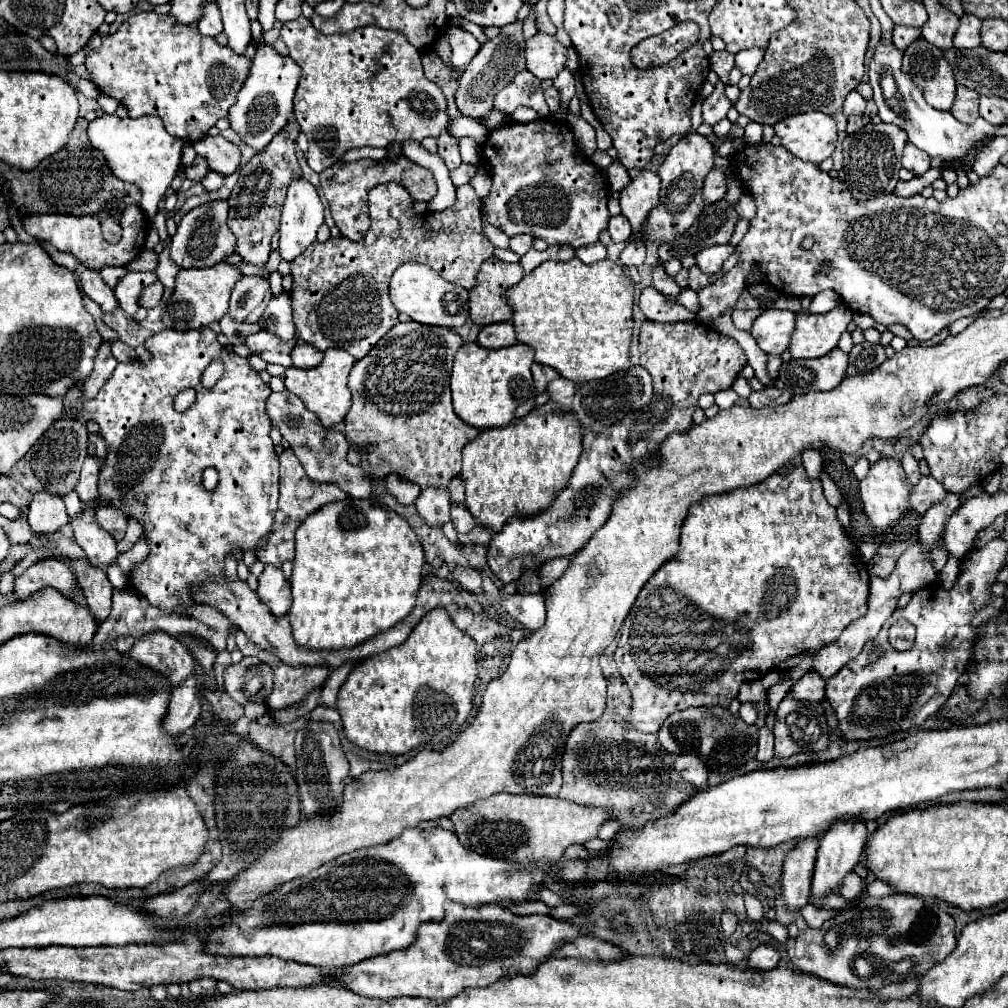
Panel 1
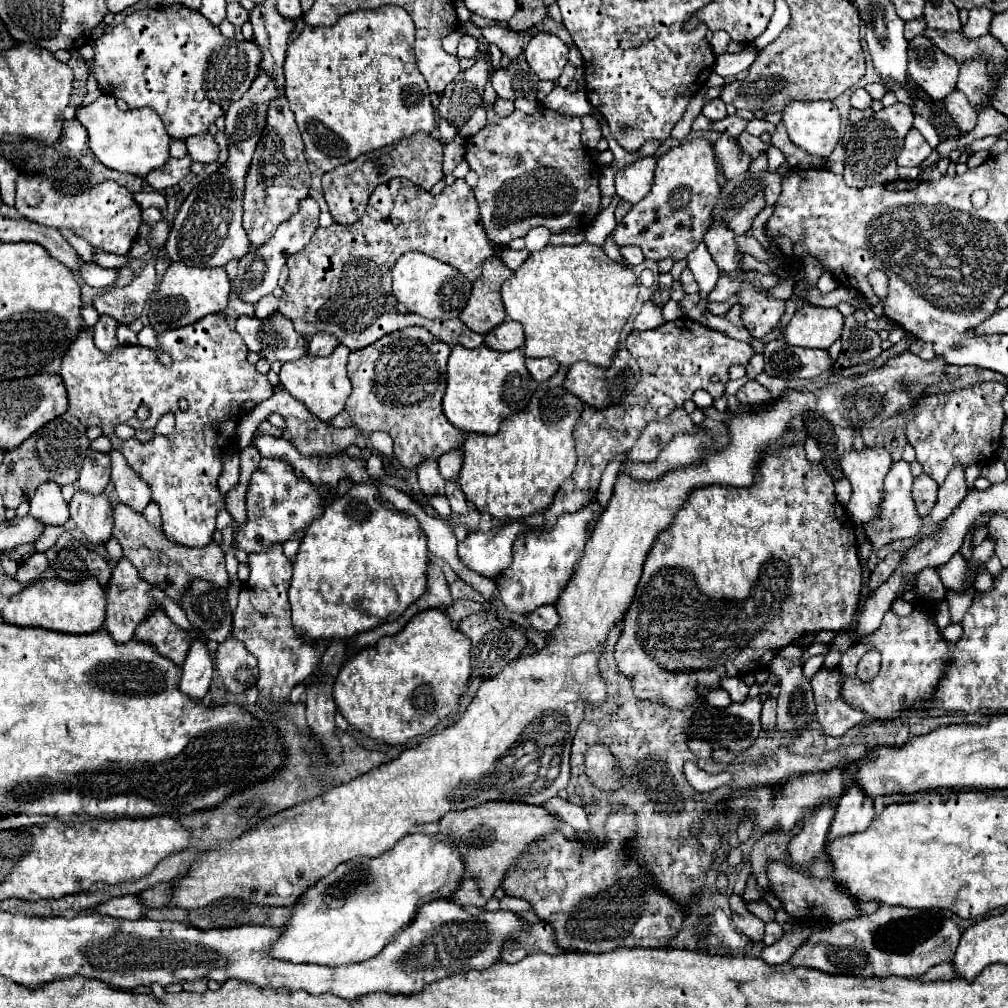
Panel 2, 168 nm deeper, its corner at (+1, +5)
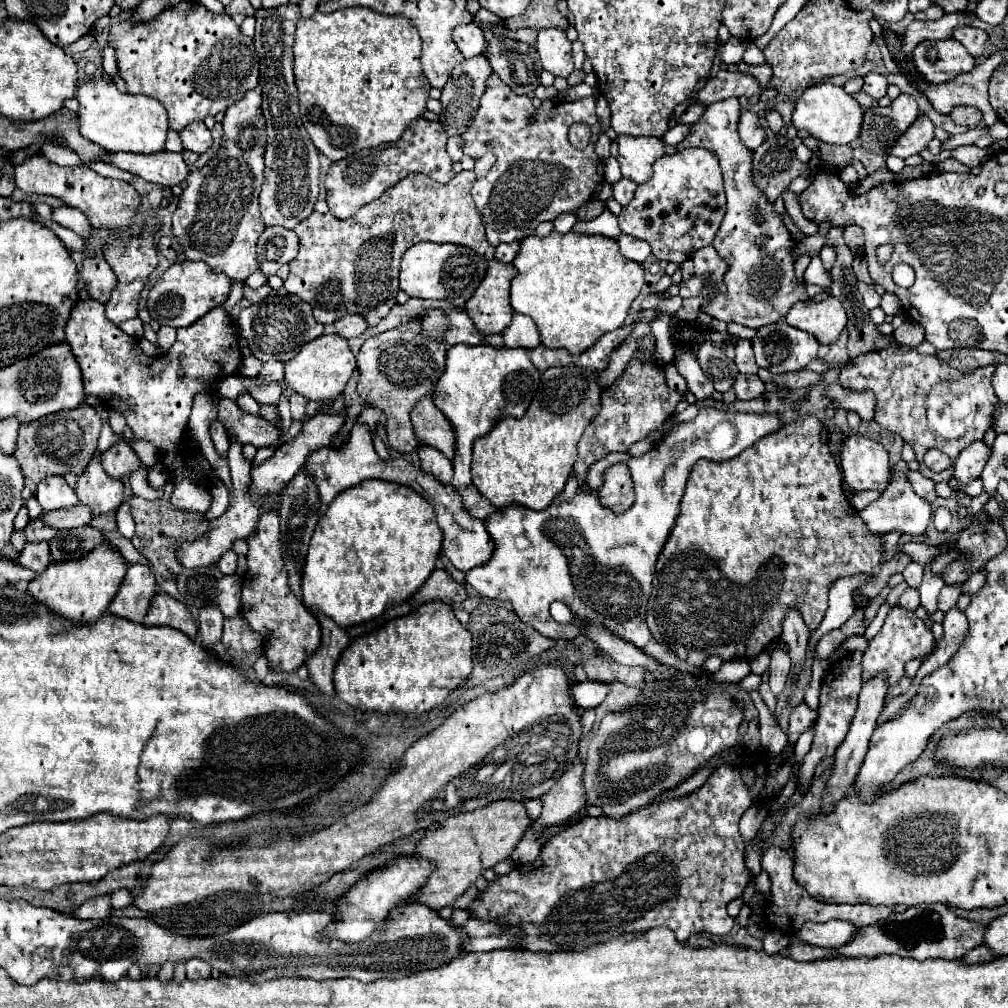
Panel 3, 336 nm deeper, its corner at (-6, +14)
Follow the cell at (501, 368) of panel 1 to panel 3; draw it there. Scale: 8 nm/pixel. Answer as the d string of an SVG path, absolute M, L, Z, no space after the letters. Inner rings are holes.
M455 344L447 350L445 372L435 384L433 402L451 420L455 428L457 448L453 456L453 480L455 488L471 484L471 448L473 442L495 426L503 416L521 418L529 408L533 394L539 388L539 370L529 360L523 348L493 348L493 346L467 346Z

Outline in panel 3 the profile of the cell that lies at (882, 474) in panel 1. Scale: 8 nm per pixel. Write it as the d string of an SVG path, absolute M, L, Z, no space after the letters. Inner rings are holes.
M851 434L841 450L841 472L845 484L855 490L883 490L889 474L887 450L861 434Z

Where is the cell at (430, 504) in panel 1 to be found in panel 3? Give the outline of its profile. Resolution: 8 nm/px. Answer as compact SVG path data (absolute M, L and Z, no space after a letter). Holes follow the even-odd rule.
M419 446L419 460L421 460L421 470L433 474L439 482L449 484L453 478L453 466L451 460L445 458L437 448L433 446Z

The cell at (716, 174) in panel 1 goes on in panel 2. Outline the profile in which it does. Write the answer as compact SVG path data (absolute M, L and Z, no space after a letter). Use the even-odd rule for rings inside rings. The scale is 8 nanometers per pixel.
M722 133L722 137L714 143L714 157L716 157L718 173L722 173L726 179L738 177L750 165L750 157L742 153L738 141L730 139L726 133Z

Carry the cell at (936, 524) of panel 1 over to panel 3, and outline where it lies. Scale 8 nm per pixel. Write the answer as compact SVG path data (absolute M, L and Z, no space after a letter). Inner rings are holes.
M983 440L977 444L969 444L955 460L955 476L953 478L959 480L961 484L969 484L971 480L979 478L989 456L991 456L991 448Z

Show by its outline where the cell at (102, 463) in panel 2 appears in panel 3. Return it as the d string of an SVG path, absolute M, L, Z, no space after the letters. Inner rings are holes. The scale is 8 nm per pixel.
M119 442L113 448L101 452L101 464L113 478L125 478L141 468L139 456L133 452L133 448L127 442Z

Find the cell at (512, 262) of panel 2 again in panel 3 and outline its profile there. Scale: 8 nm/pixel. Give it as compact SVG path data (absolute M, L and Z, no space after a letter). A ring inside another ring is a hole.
M519 242L499 244L499 246L497 246L497 252L495 252L495 258L501 260L501 262L505 262L505 264L509 264L509 262L513 262L513 258L517 256L517 252L519 252Z

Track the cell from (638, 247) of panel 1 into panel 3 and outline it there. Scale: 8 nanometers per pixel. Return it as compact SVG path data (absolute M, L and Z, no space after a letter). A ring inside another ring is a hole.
M623 234L619 236L619 248L621 248L621 254L633 262L645 262L651 254L651 246L645 242L645 240L637 240L637 238L631 238L629 234Z

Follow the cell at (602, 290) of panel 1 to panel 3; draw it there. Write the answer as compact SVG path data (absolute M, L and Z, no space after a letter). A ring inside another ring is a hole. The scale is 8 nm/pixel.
M599 234L529 236L521 242L513 266L519 270L511 282L513 310L533 318L547 348L565 348L571 356L579 356L599 336L623 326L627 310L643 286L641 264L621 256L617 240Z

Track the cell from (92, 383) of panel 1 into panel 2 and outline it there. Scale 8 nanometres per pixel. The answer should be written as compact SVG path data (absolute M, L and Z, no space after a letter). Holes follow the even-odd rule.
M102 315L100 321L98 321L98 325L94 327L94 345L102 353L112 353L118 347L116 327L118 327L118 321L112 319L112 317L108 317L108 315Z

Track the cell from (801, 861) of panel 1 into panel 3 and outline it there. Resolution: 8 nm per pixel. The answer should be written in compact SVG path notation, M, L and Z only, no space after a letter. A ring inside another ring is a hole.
M873 676L871 680L867 680L859 692L859 708L855 712L855 718L851 722L851 728L849 728L849 734L845 738L845 742L837 748L835 752L835 772L831 774L829 778L829 784L827 784L827 792L823 796L823 812L829 812L831 806L841 800L845 794L847 794L847 788L851 786L851 782L855 780L857 772L859 772L859 766L863 762L863 756L867 754L867 748L869 748L869 738L875 730L875 722L877 722L877 716L881 714L883 706L885 706L885 696L887 696L887 690L889 690L889 682L887 682L887 676Z

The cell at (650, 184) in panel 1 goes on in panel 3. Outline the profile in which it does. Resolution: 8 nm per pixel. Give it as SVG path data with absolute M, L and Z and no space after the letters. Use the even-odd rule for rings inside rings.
M617 136L619 144L619 164L621 164L621 174L637 184L643 184L651 178L653 172L653 162L663 156L665 144L661 138L651 138L651 136Z

